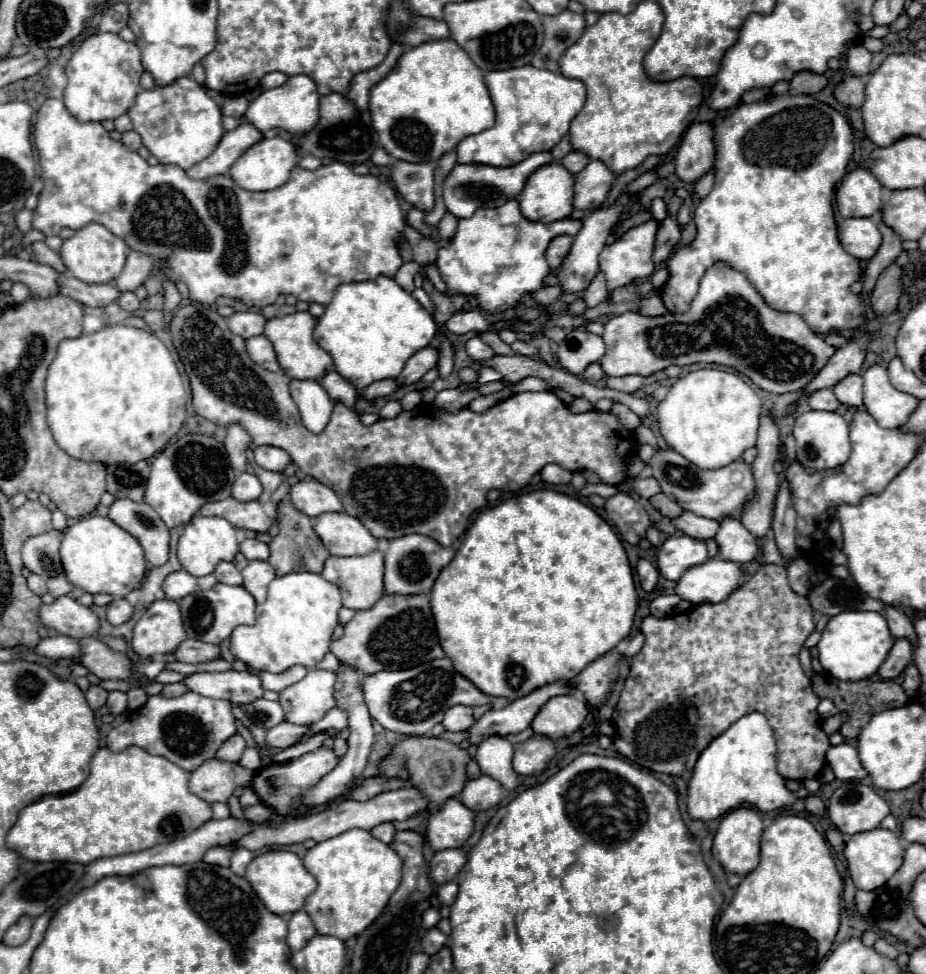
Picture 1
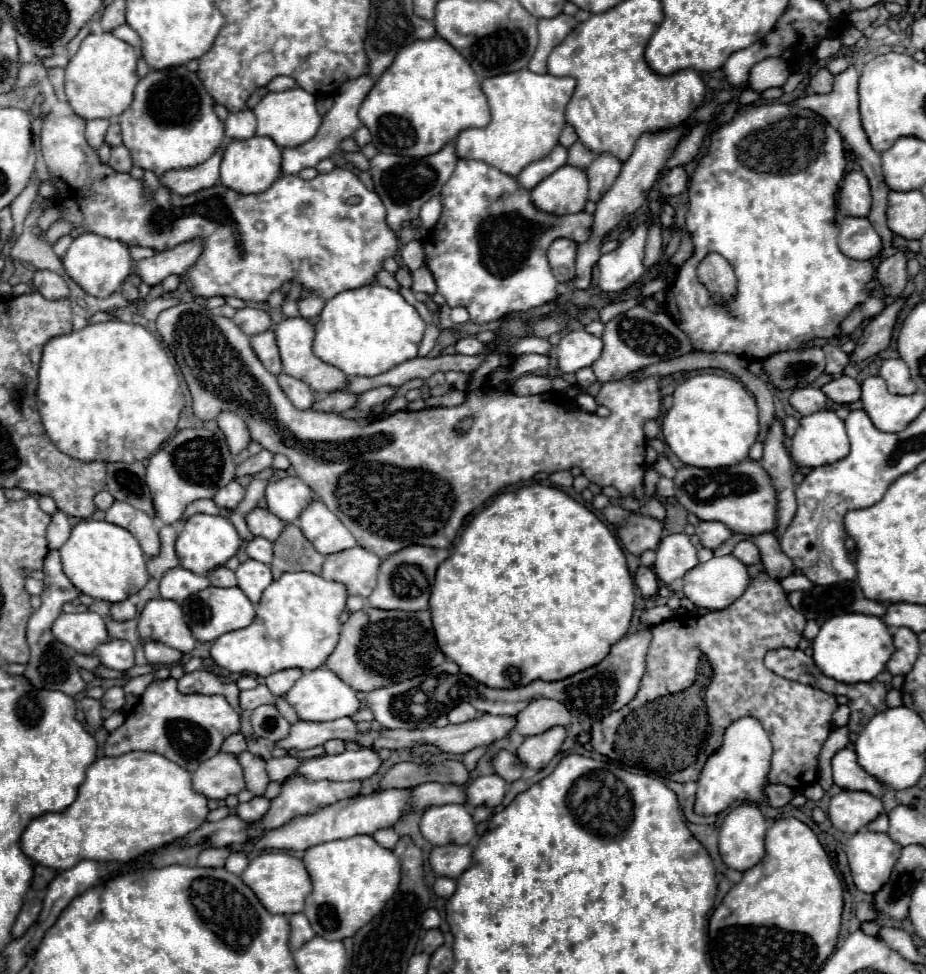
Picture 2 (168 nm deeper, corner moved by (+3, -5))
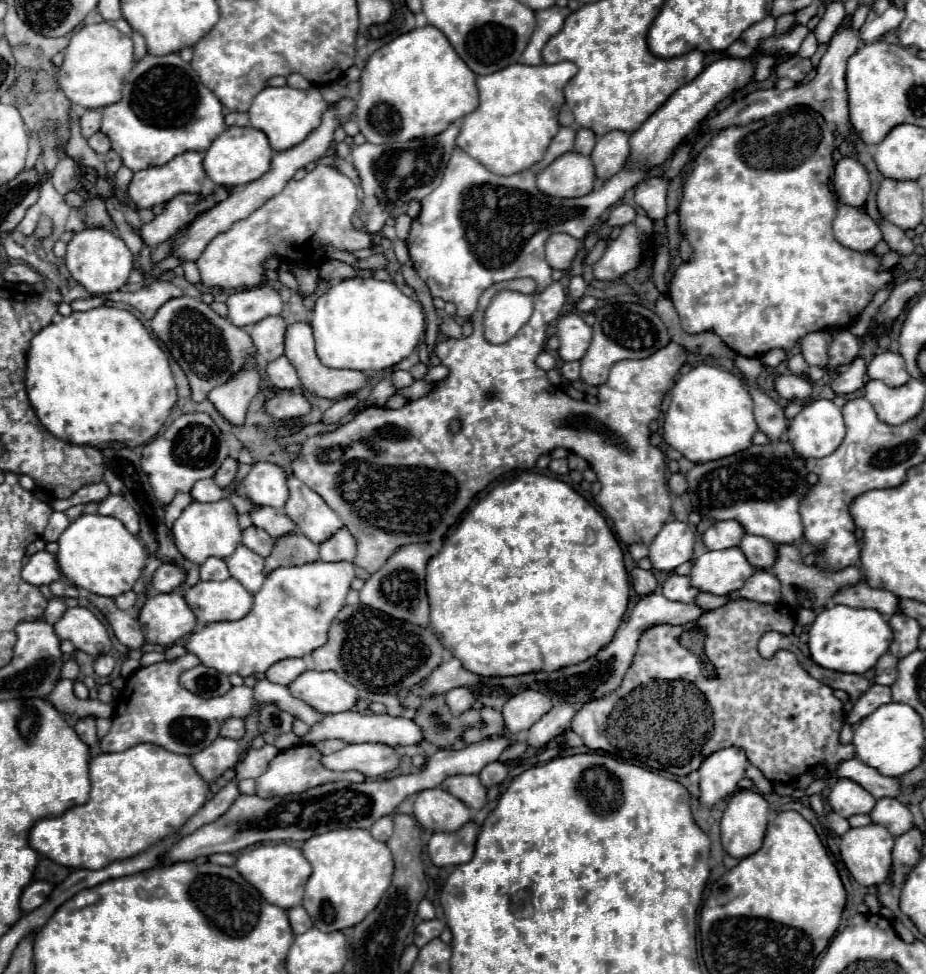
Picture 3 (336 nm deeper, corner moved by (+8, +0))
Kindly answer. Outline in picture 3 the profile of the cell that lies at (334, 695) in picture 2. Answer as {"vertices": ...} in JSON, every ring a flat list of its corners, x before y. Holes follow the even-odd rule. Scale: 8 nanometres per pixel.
{"vertices":[[305,671,289,685,289,691,323,715,353,709,359,695,353,685,333,671]]}

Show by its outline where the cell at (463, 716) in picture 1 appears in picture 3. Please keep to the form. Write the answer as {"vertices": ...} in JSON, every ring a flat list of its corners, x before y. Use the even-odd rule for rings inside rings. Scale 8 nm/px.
{"vertices":[[457,687,457,689,451,689,445,695,445,703,449,703,449,709,453,711,453,715,461,715,475,705,475,699,473,699,471,691,467,691,463,687]]}

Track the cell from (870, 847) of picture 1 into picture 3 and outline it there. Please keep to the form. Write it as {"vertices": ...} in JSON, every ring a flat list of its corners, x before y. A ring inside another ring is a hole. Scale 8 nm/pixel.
{"vertices":[[881,825,849,829,841,837,841,859,859,885,879,885,887,881,891,869,891,849,895,837]]}

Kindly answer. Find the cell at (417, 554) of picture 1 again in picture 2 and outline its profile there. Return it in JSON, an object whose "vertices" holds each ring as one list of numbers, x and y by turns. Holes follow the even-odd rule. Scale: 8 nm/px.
{"vertices":[[426,546,402,548,402,552,396,552,394,556,382,562,378,574,378,586,368,596,368,604,380,610,404,610,404,612,428,610,430,586,434,582,434,574,442,556,444,552,440,552,438,548,426,548]]}

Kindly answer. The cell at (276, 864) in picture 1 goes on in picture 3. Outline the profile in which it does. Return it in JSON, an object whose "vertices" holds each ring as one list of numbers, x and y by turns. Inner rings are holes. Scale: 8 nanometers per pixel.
{"vertices":[[287,843,259,845,249,851,243,851,235,863,235,869,241,873,241,877,245,881,249,881,249,883,253,883,253,887,257,887,257,891,261,893,261,897,267,903,273,903,283,909,301,905,303,889,311,875,309,861,303,857,303,853,297,847,291,847]]}

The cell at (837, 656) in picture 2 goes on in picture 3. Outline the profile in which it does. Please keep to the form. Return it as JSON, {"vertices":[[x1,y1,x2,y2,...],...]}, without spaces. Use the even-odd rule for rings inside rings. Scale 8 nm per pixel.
{"vertices":[[833,605,821,611,815,623,809,629,809,651,817,665,841,671,841,673,859,673,863,675,881,655,887,653,889,643,893,639,893,631,889,623,881,617,879,611,873,609,853,609,847,605]]}

